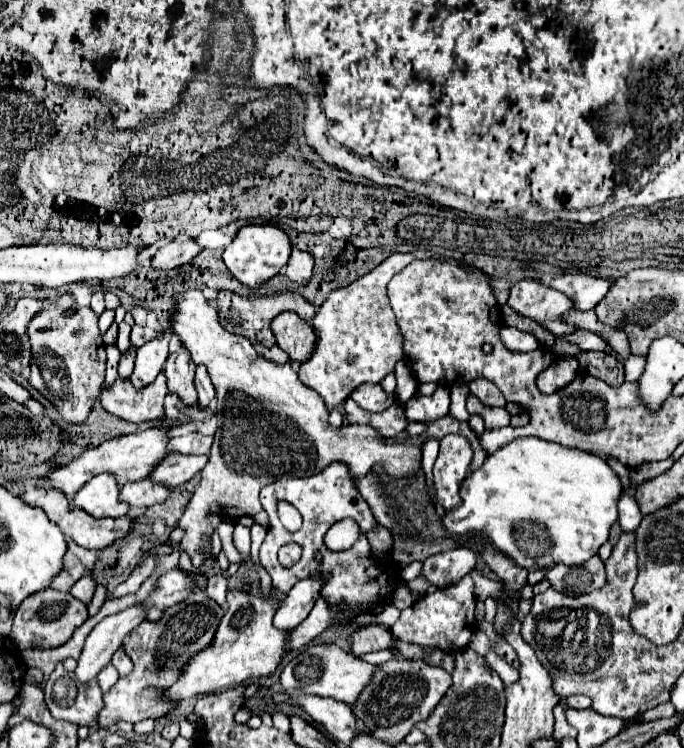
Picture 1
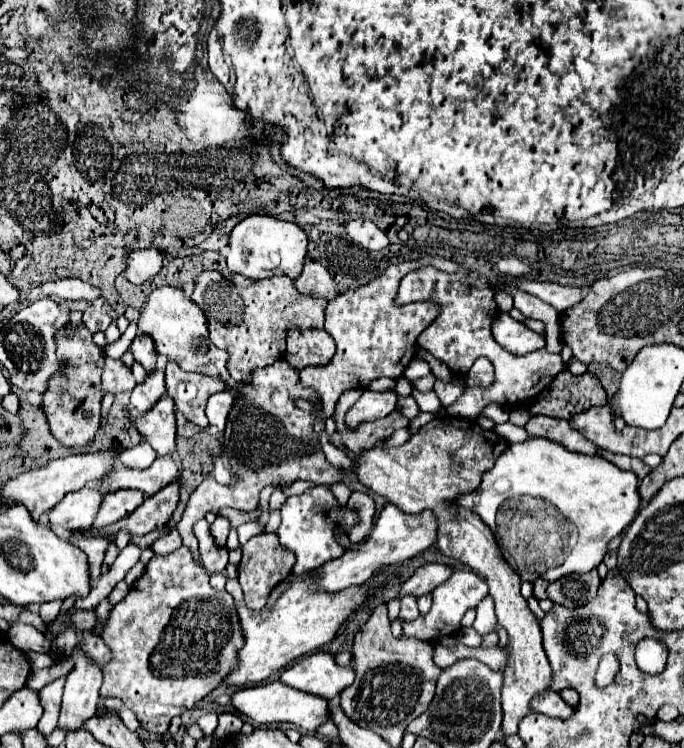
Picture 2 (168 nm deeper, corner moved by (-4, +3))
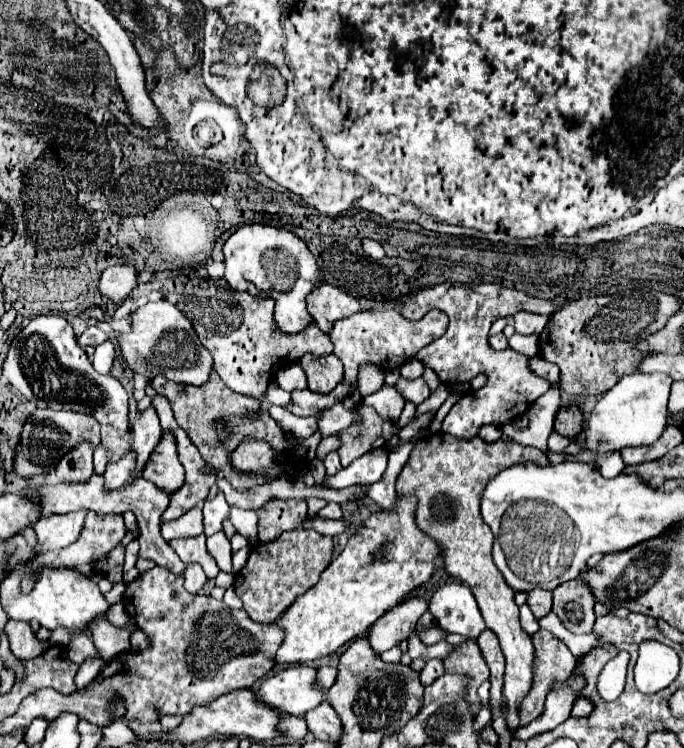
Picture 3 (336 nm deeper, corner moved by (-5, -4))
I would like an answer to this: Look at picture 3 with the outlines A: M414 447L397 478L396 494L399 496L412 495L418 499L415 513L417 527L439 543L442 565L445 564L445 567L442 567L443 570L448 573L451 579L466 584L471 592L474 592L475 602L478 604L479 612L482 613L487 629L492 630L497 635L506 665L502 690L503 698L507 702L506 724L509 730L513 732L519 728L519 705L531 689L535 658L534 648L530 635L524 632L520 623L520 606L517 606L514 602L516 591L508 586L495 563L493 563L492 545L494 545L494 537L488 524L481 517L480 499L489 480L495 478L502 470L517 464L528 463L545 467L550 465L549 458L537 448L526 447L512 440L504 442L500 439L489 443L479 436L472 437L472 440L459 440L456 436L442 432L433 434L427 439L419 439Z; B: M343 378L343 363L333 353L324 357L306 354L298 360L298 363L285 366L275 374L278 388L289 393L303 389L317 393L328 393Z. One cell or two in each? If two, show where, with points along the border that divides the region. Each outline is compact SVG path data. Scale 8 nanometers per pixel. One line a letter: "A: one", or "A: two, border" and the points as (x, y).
A: one
B: two, border (298, 362), (298, 365), (306, 375), (308, 388)

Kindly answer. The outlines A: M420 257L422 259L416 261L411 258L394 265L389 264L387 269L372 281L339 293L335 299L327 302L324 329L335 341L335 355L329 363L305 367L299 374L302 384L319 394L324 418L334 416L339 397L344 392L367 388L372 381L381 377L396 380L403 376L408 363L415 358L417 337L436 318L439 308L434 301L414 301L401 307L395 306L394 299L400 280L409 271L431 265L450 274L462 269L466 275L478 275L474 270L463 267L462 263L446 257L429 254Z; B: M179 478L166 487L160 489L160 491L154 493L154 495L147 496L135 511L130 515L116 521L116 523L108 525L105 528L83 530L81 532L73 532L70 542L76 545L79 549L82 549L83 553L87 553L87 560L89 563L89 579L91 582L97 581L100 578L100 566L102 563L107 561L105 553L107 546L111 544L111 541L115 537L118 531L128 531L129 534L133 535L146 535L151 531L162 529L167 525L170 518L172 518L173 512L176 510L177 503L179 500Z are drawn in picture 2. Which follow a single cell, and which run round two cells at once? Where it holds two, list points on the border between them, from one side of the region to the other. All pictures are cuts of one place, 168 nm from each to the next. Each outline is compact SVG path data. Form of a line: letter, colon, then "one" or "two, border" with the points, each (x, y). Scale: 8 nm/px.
A: one
B: two, border (81, 531), (83, 534), (108, 536), (112, 539)

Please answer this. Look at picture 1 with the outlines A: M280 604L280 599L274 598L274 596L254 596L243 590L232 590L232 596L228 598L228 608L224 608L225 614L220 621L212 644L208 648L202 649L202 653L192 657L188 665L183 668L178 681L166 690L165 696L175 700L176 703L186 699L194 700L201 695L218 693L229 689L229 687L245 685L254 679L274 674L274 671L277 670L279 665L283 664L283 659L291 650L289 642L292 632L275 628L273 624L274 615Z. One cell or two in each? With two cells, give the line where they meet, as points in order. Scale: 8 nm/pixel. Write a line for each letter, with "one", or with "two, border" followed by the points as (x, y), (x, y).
A: one

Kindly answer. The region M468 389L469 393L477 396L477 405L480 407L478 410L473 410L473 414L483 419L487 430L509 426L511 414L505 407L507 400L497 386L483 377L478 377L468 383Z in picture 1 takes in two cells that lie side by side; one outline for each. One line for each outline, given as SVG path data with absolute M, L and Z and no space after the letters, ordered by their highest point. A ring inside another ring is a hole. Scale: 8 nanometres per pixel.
M483 377L475 378L472 382L468 383L469 393L477 396L478 402L484 403L490 407L505 407L507 400L500 390L493 383L489 382Z
M478 402L477 405L480 408L473 410L473 414L483 419L487 430L507 427L511 423L511 414L506 410L506 407L490 407L481 402Z

